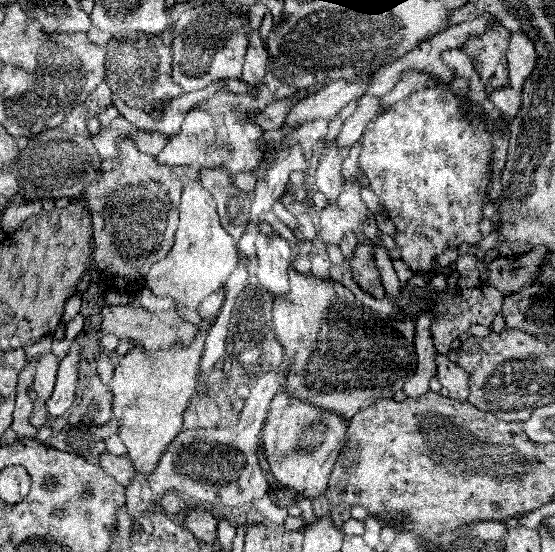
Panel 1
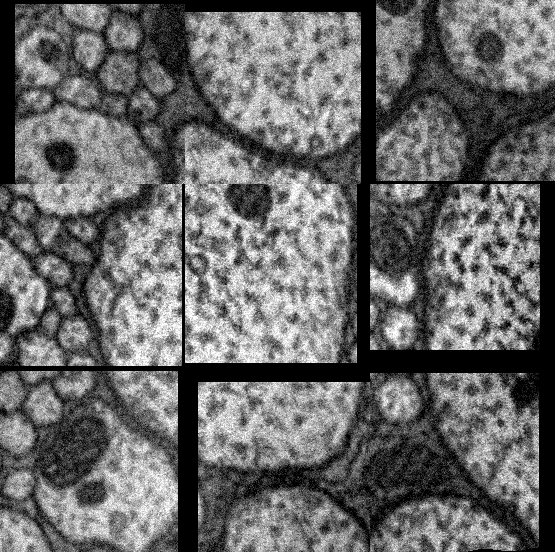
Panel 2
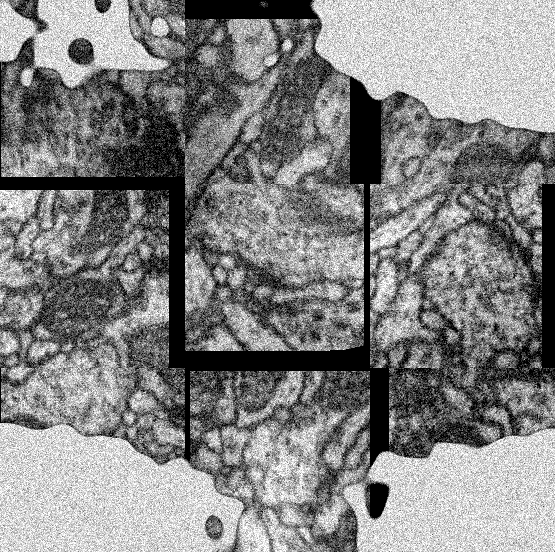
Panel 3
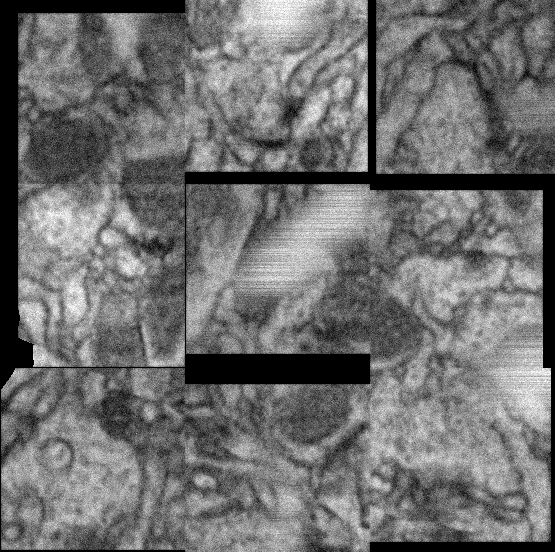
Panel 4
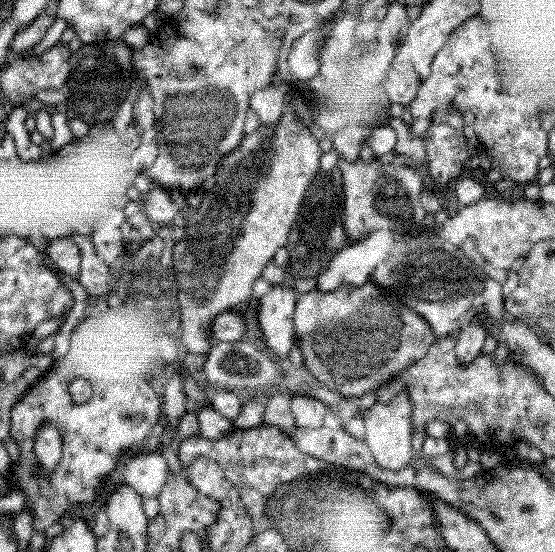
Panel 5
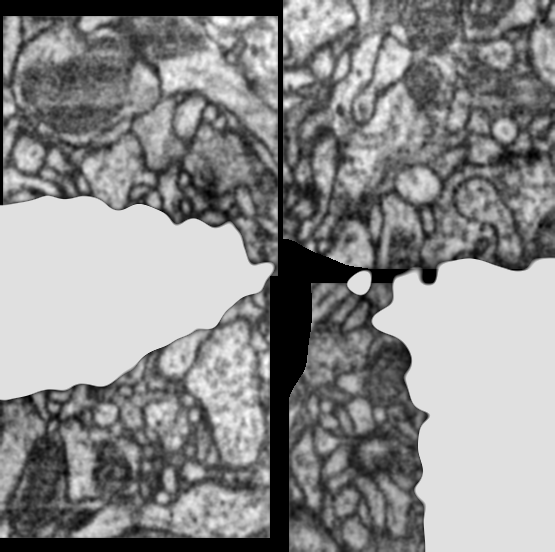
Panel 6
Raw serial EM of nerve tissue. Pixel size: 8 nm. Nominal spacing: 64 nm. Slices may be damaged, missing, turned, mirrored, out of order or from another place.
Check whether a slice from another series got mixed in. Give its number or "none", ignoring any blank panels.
2

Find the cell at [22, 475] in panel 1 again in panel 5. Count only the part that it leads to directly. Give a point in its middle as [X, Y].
[81, 392]

